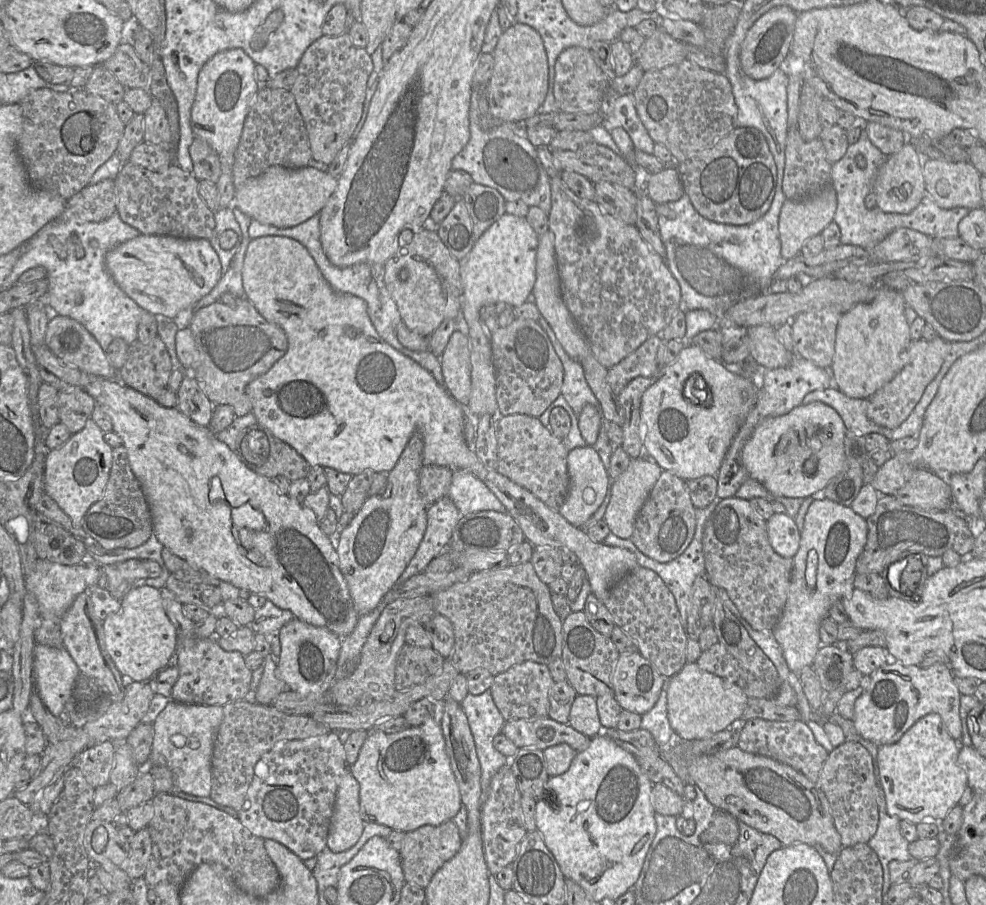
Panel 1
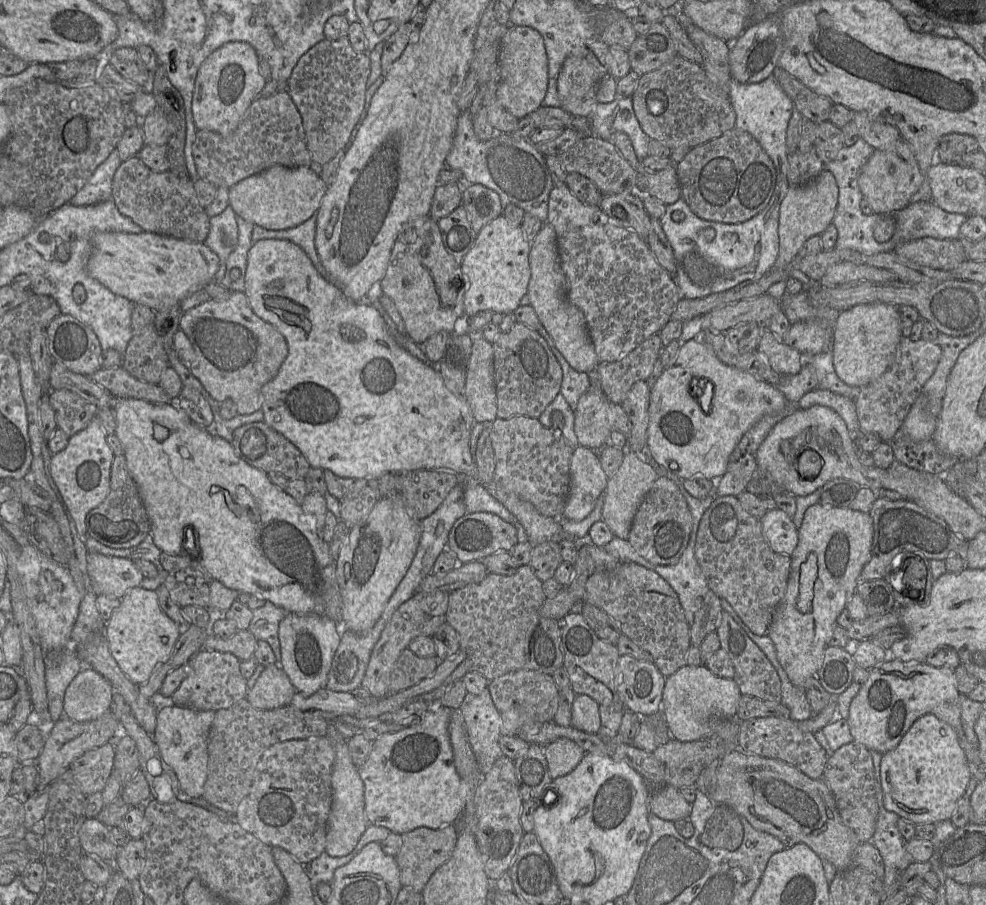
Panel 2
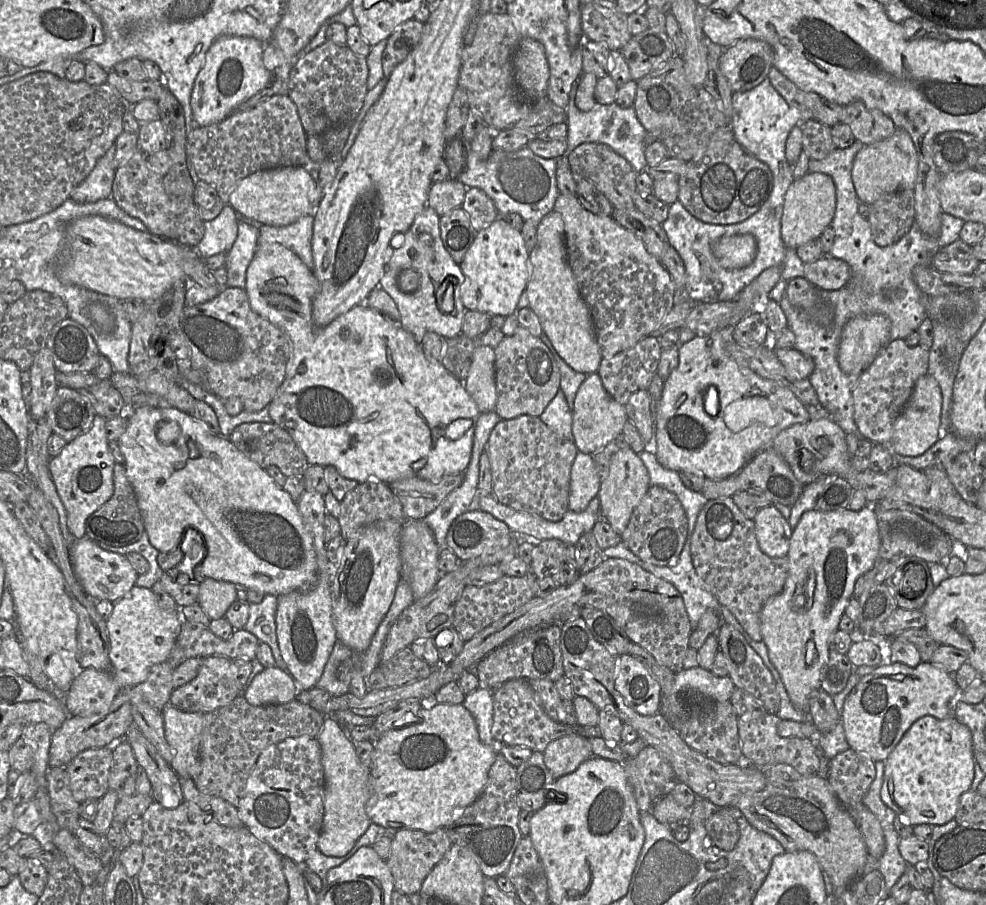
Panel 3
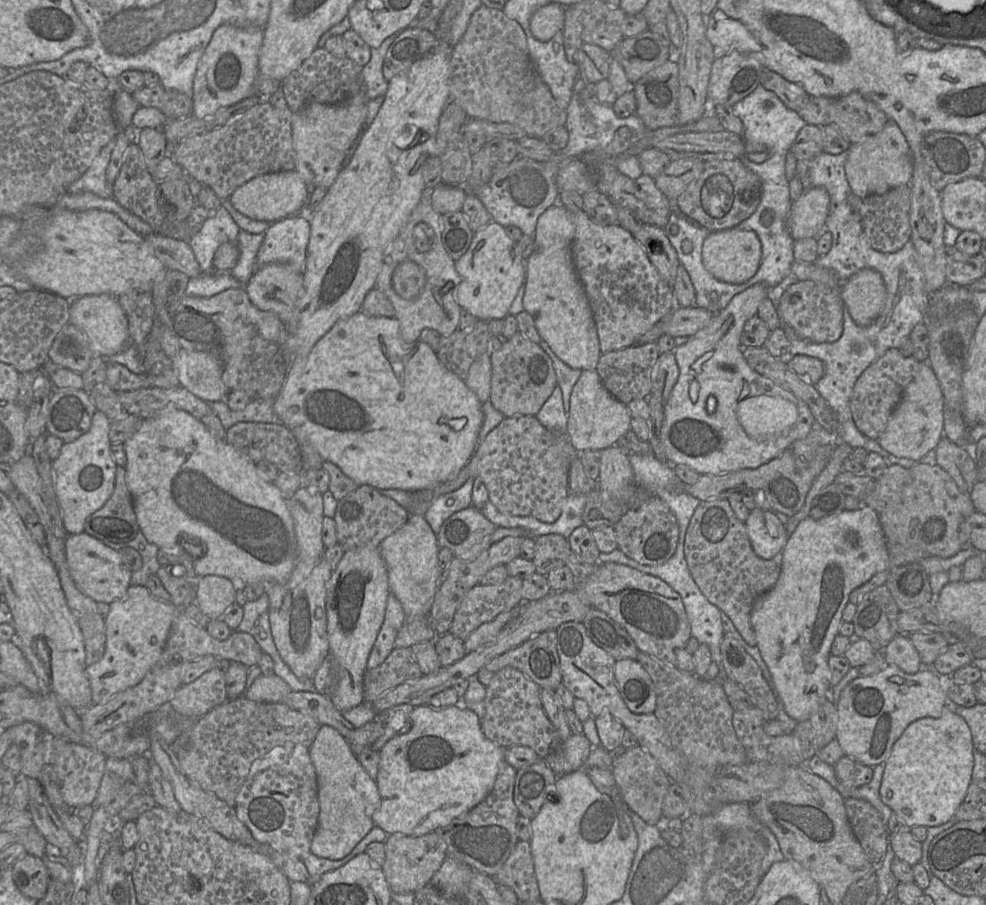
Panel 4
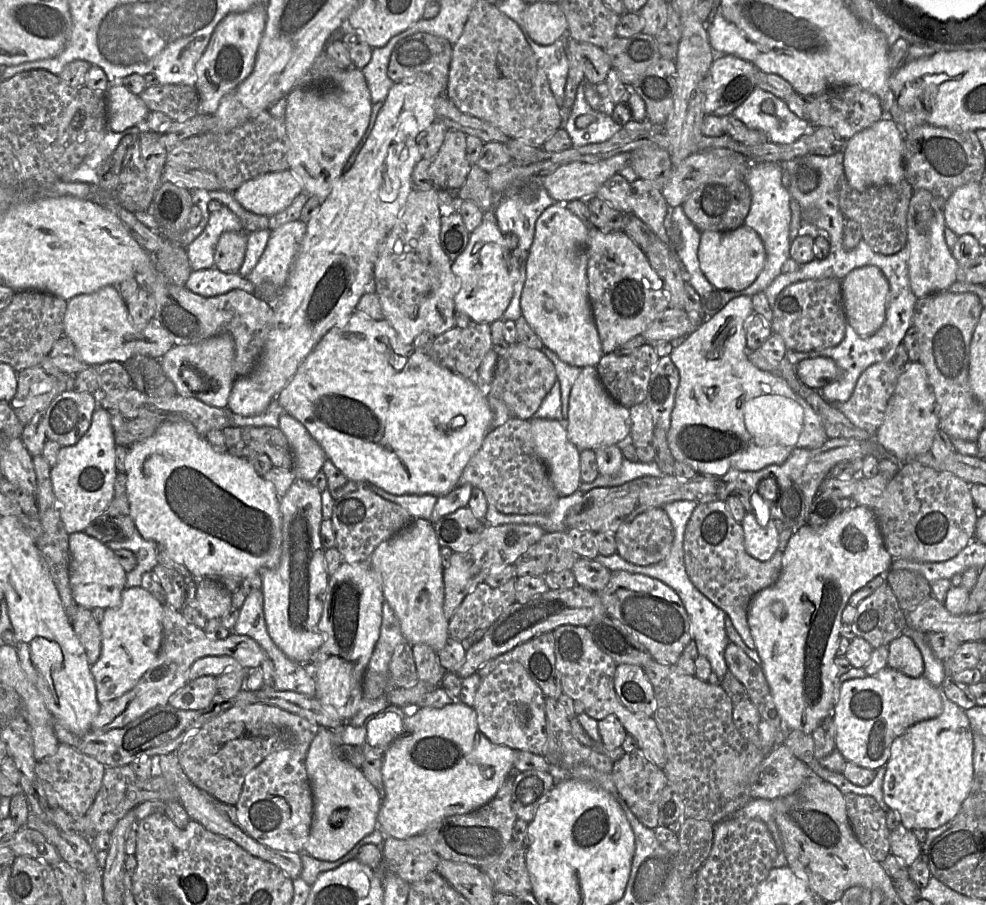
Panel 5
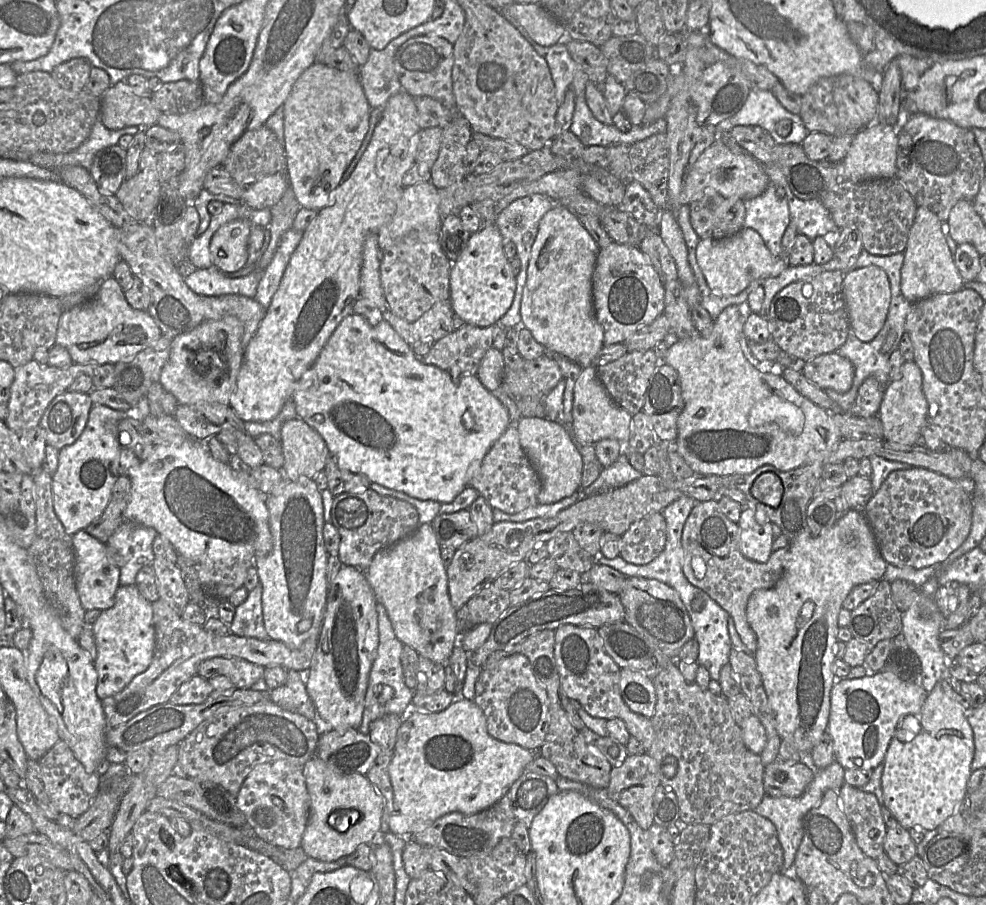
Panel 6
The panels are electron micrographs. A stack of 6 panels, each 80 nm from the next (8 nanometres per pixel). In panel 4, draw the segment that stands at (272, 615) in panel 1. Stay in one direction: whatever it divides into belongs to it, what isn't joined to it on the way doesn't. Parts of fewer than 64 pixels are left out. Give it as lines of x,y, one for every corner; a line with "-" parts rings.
264,593
255,601
247,601
243,605
243,618
238,631
250,634
263,653
267,653
273,661
280,656
275,646
269,621
269,597

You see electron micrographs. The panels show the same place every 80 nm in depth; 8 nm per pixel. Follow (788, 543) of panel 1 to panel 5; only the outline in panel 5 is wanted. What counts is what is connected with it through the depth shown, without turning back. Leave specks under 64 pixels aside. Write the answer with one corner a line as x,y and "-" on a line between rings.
752,510
746,512
741,522
744,530
744,545
747,553
760,561
768,561
779,547
779,535
774,519
765,527
758,524

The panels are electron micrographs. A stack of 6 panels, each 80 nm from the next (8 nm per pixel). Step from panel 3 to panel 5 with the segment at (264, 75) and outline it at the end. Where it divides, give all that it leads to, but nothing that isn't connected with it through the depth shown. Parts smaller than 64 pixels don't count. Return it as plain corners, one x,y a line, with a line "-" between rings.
258,4
242,13
230,13
218,23
206,50
195,66
195,88
199,96
198,114
215,114
222,98
252,73
266,22
266,5

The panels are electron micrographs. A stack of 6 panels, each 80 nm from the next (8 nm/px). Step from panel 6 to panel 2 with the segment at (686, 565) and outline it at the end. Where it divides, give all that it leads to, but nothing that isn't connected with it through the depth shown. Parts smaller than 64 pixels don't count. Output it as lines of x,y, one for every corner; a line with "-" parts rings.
736,496
716,497
700,520
694,553
709,589
727,600
754,634
768,635
773,612
786,592
791,559
770,548
760,519
749,514

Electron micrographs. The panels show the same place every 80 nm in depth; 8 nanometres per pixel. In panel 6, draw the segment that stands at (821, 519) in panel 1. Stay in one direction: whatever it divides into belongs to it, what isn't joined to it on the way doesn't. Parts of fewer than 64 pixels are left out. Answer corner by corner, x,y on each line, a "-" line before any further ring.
850,509
819,536
802,534
790,542
783,558
781,578
772,588
754,591
748,600
746,616
757,637
754,658
774,712
776,730
782,741
800,752
810,753
827,730
830,695
837,680
833,673
836,660
833,646
838,642
838,614
842,603
855,586
880,581
887,565
863,511

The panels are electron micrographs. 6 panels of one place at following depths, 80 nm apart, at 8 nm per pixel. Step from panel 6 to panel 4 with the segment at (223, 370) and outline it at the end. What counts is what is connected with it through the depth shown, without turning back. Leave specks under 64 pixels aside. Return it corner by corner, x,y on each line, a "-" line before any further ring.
181,348
171,359
182,387
205,402
224,401
227,404
229,390
223,383
223,367
216,356

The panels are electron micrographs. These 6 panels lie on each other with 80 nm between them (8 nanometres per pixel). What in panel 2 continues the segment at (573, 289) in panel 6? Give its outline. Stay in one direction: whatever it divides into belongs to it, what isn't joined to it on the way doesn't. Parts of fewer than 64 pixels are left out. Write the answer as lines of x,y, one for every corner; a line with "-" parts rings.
544,222
541,230
531,243
529,253
531,277
527,293
540,323
552,337
556,348
569,365
578,372
590,373
599,364
594,344
589,335
582,311
567,298
566,279
561,267
557,238
554,227

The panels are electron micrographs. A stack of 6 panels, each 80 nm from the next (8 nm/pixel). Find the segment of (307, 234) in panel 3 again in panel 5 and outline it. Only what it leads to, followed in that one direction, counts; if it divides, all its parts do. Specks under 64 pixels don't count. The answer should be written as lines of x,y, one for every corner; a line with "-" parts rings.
296,220
271,230
262,256
245,278
255,287
268,282
281,292
286,285
306,228
305,222

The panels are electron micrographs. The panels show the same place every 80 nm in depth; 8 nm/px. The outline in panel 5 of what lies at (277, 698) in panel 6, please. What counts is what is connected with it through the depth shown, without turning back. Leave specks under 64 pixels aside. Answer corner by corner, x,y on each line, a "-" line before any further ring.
282,650
279,656
275,657
276,661
272,661
275,671
273,688
278,691
294,691
315,697
315,679
304,665
288,658

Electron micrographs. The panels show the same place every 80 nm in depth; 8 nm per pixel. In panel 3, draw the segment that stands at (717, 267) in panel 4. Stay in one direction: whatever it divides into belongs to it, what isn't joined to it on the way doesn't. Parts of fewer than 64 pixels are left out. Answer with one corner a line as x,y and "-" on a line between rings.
751,234
722,237
712,245
712,253
719,264
727,269
750,265
757,253
757,242

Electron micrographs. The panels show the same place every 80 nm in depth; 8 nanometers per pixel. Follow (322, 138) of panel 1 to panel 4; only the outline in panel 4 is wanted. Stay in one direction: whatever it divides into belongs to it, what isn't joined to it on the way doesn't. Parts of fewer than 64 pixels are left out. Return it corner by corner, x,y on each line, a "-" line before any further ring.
317,47
298,69
282,81
288,108
294,113
311,102
328,105
343,103
363,89
362,69
348,57
339,58
325,48

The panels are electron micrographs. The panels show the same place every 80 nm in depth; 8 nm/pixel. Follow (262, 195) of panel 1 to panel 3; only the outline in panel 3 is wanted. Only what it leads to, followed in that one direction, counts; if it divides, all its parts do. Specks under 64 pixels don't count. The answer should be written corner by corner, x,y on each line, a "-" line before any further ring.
287,166
257,171
241,179
228,193
228,204
239,215
256,223
279,227
313,215
322,195
308,170
302,166

